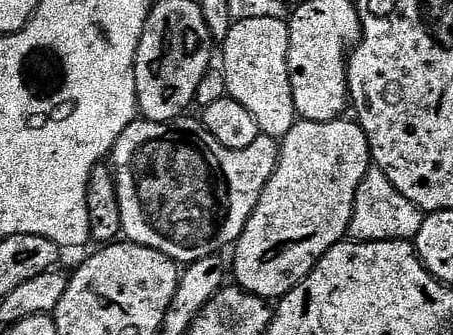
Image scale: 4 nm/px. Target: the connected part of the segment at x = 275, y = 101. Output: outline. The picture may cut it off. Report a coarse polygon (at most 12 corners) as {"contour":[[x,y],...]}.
{"contour":[[239,19],[224,37],[224,85],[282,139],[298,120],[288,25]]}

